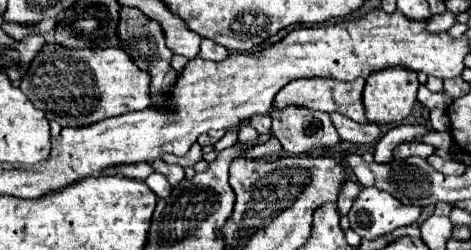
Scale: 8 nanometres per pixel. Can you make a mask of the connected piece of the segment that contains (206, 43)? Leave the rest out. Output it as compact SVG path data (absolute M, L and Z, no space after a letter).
M202 40L202 44L200 44L200 58L224 60L226 56L228 56L228 50L224 46L218 46L216 42L210 42L210 40Z

